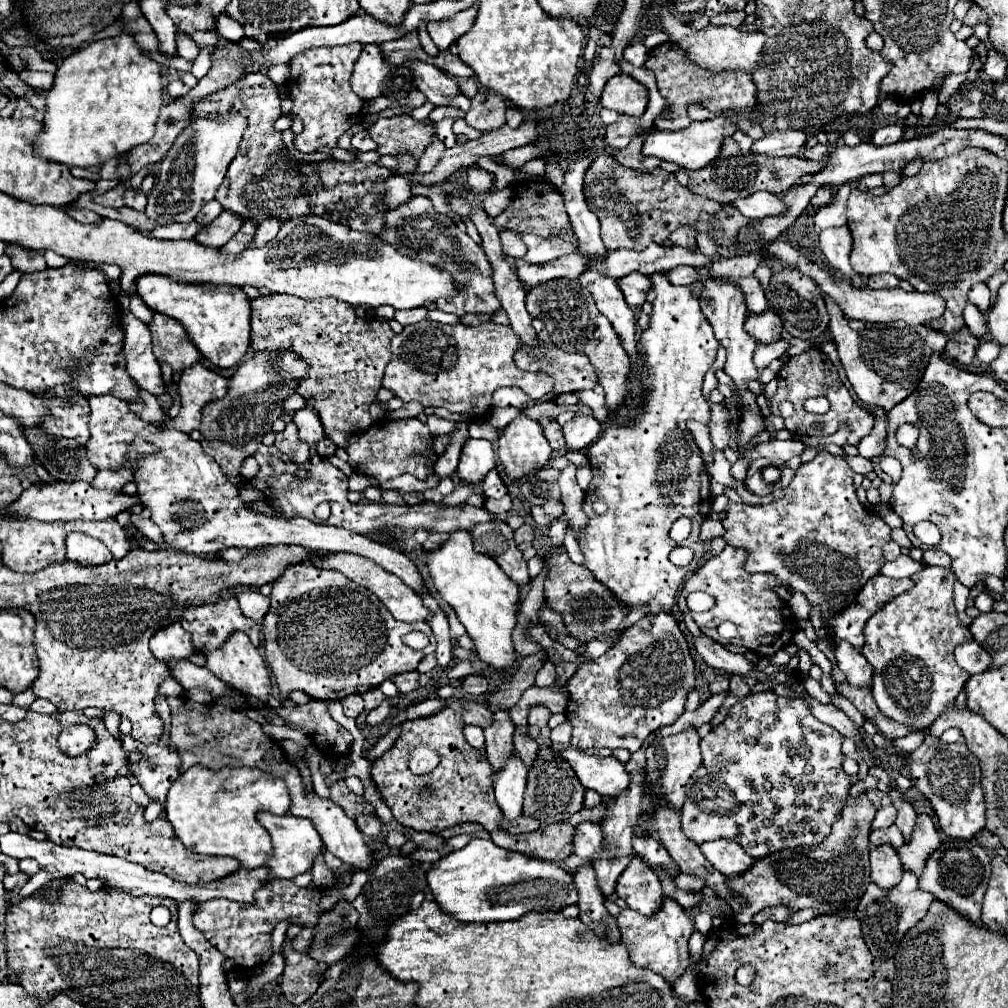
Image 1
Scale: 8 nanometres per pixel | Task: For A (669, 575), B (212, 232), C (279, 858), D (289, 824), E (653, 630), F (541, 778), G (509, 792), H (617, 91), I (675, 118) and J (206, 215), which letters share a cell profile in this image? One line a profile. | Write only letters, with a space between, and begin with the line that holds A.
A
B
C D
E
F
G
H
I
J

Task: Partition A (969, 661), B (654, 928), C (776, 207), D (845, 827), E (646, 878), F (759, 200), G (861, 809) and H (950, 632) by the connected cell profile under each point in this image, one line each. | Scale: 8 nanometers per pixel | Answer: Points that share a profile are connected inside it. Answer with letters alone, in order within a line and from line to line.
A
B
C F
D G
E
H

